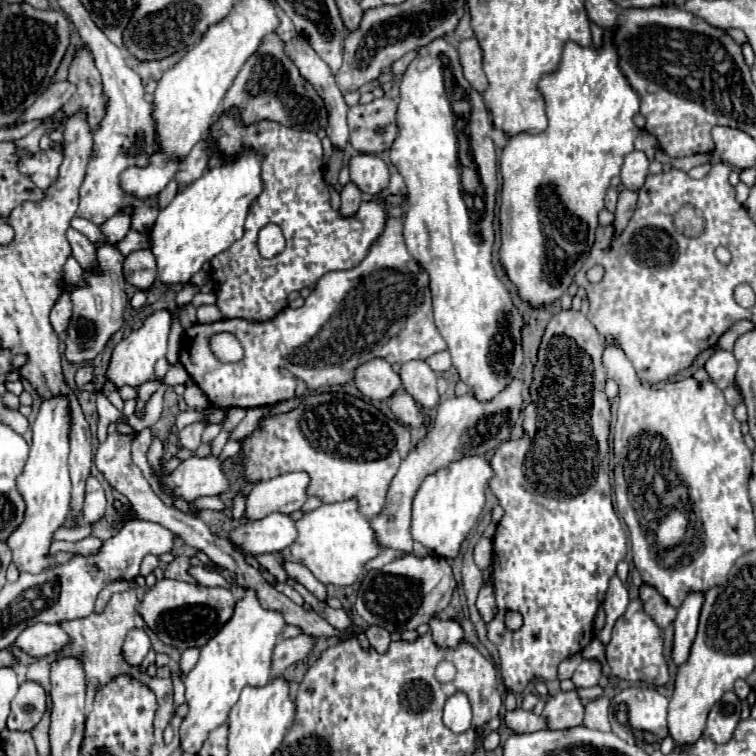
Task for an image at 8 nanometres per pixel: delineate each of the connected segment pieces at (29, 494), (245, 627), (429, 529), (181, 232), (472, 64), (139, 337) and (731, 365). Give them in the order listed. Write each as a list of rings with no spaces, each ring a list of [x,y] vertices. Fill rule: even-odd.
[[[54,394],[44,398],[36,420],[32,424],[32,446],[30,456],[24,466],[24,472],[18,478],[18,490],[26,502],[24,522],[10,534],[8,546],[12,550],[12,562],[20,572],[38,574],[40,570],[48,570],[52,560],[48,556],[48,548],[52,542],[52,532],[64,524],[70,510],[70,476],[68,476],[68,446],[70,446],[70,400],[64,394]]]
[[[248,590],[244,598],[236,602],[232,618],[206,646],[202,646],[196,666],[186,674],[184,684],[190,710],[180,726],[180,740],[184,752],[196,754],[208,732],[228,720],[228,712],[238,702],[238,696],[244,686],[264,686],[270,682],[272,652],[284,626],[286,622],[282,612],[264,608],[254,590]]]
[[[464,456],[426,476],[412,504],[412,538],[424,544],[432,554],[454,558],[466,534],[478,522],[486,504],[486,488],[494,470],[486,456]]]
[[[242,148],[232,156],[224,156],[222,166],[208,168],[204,176],[182,188],[176,198],[160,210],[150,232],[150,250],[158,262],[158,278],[166,284],[186,284],[204,262],[224,252],[244,234],[244,220],[252,202],[262,194],[262,152]]]
[[[476,38],[462,40],[458,44],[458,54],[460,54],[460,62],[464,68],[466,80],[472,84],[472,88],[476,92],[484,94],[488,90],[488,80],[482,70],[482,48],[480,48],[478,40]]]
[[[166,308],[152,312],[152,314],[144,320],[142,328],[134,330],[130,336],[126,336],[126,338],[114,348],[112,362],[110,362],[110,368],[108,368],[106,378],[108,378],[110,382],[114,382],[116,388],[120,388],[120,386],[124,386],[124,384],[128,384],[128,386],[138,386],[138,384],[144,384],[146,380],[150,380],[152,374],[154,374],[154,364],[156,364],[156,360],[160,360],[160,358],[166,356],[170,330],[172,330],[172,312],[166,310]]]
[[[716,350],[710,360],[704,364],[706,372],[710,374],[712,382],[718,386],[718,388],[726,388],[726,386],[732,386],[734,384],[734,374],[736,374],[736,358],[732,352],[726,352],[726,350]]]

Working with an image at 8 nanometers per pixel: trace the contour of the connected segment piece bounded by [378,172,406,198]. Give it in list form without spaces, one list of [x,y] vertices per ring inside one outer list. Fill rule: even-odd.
[[[392,174],[390,176],[390,184],[388,184],[388,188],[384,190],[384,192],[380,192],[378,194],[378,198],[382,198],[384,194],[406,194],[406,184],[404,184],[404,178],[402,178],[402,174]]]

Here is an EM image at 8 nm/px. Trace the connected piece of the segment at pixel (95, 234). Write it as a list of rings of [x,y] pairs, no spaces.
[[[74,218],[70,226],[72,226],[72,228],[76,228],[78,232],[82,232],[82,234],[84,234],[92,244],[96,244],[98,248],[108,244],[108,240],[106,240],[106,236],[104,236],[102,228],[100,228],[100,226],[96,226],[96,224],[92,224],[92,222],[88,222],[88,220],[84,220],[84,218]]]

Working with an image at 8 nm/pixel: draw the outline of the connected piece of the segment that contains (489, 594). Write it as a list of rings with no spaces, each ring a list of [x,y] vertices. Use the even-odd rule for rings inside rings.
[[[484,586],[478,594],[478,610],[484,622],[490,622],[496,616],[496,600],[494,600],[494,590],[492,586]]]

